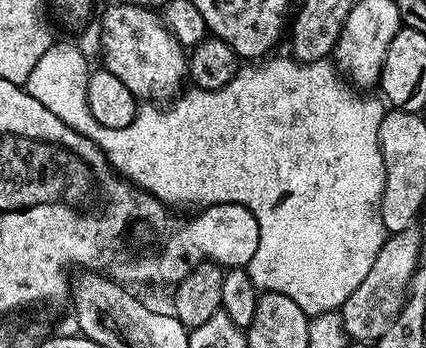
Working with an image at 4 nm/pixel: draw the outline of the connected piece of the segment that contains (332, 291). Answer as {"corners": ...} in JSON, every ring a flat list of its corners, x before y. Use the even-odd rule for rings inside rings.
{"corners":[[95,20,90,22,85,24,88,25,79,36,81,51,75,50,71,43,59,40,52,43,45,55,37,60,25,87,29,94,45,105,45,108,57,116,59,120,77,131,79,135,93,140,101,148,106,158,111,161,111,166,118,174,122,174,127,181,135,183,143,190,149,191,160,202,164,204,184,202,187,206,195,206,194,208,206,208,222,202,232,202,249,208,249,212,253,212,253,216,256,217,257,224,260,226,260,243,257,246,257,252,254,253,251,262,245,268,249,272,253,284,261,292,289,296,289,300,293,300,293,304,297,304,297,308,304,310,308,316,338,311,342,308,345,300,349,300,349,296,353,296,353,292,357,292,357,284,361,284,361,280,365,280,365,276,369,276,369,268,373,268,373,260,377,260,377,252,381,252,384,241,388,237,387,229,383,226,381,218,381,196,385,192,385,160,379,147,379,129,385,113,384,103,378,97,376,97,377,99,370,98,367,95,370,93,360,92,352,86,339,73,334,61,322,58,316,62,296,62,291,56,286,56,287,58,271,56,262,64,244,65,237,72,237,76,233,76,233,80,229,80,229,84,225,84,225,88,217,88,216,90,191,88,191,91,188,89,186,92,180,93,168,105,172,105,168,110,162,110,159,107,162,105,159,104,143,104,136,109,135,119,133,124,129,124,129,128,105,128,104,125,97,122,88,104,88,80,91,66,87,64,83,55,98,57,102,53,103,47,103,36,100,32,99,22]]}

